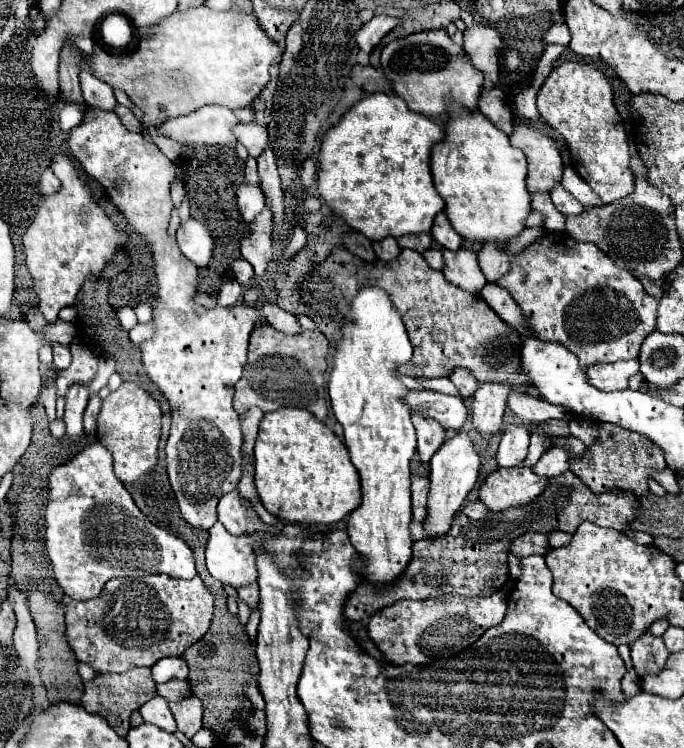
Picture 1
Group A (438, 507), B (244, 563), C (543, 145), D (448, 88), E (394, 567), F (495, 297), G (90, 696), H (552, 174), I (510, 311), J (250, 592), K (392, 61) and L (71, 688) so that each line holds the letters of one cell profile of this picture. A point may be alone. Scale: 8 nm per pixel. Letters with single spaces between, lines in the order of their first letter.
A
B
C H
D K
E
F I
G
J
L

